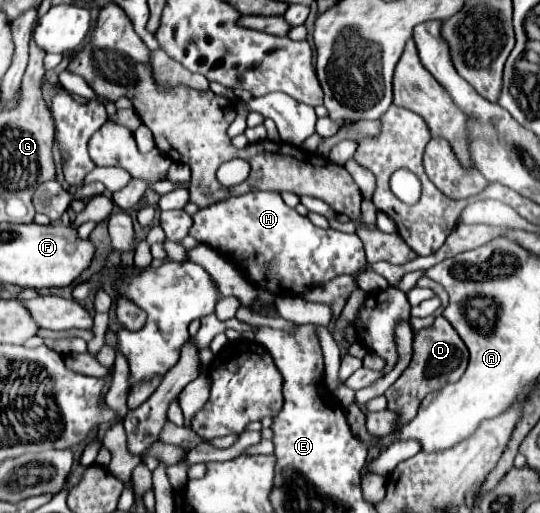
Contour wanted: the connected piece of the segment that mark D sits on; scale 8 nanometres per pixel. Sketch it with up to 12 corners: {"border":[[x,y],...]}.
{"border":[[437,316],[413,340],[413,360],[385,392],[415,418],[419,402],[467,368],[469,352]]}

